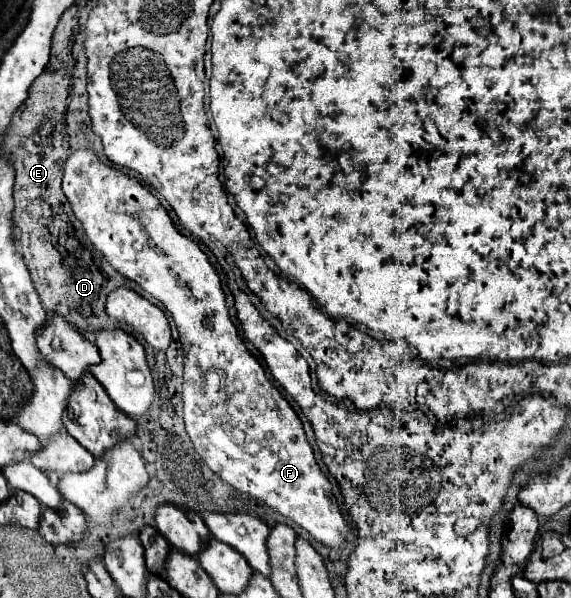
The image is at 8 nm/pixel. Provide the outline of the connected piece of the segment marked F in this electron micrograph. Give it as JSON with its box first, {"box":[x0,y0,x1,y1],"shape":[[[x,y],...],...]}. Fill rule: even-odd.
{"box":[63,149,349,547],"shape":[[[79,149],[67,159],[63,193],[69,199],[75,217],[83,223],[89,241],[107,257],[107,261],[121,275],[139,283],[143,291],[161,301],[173,315],[185,353],[185,381],[181,391],[185,427],[193,447],[203,457],[203,461],[211,467],[213,473],[233,485],[239,493],[247,493],[273,507],[281,515],[293,519],[323,545],[339,547],[345,541],[349,527],[339,511],[337,499],[331,493],[331,483],[321,473],[313,457],[313,449],[305,439],[301,419],[289,401],[279,393],[279,389],[267,379],[261,363],[239,339],[237,329],[227,313],[219,275],[211,267],[207,255],[195,241],[179,233],[155,195],[151,195],[137,179],[123,171],[113,171],[113,167],[99,161],[91,149]]]}

